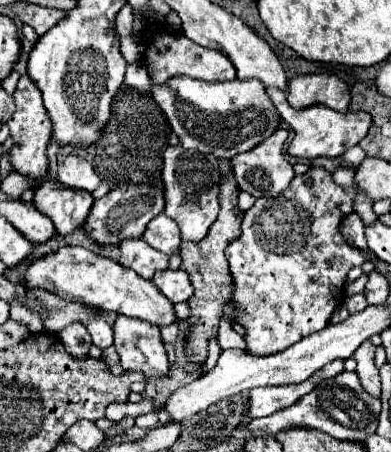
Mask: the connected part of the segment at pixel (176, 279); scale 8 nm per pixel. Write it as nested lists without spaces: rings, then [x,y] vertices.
[[[164,270],[164,272],[156,272],[152,282],[156,284],[156,288],[172,302],[186,302],[192,296],[192,284],[190,278],[184,270]]]

